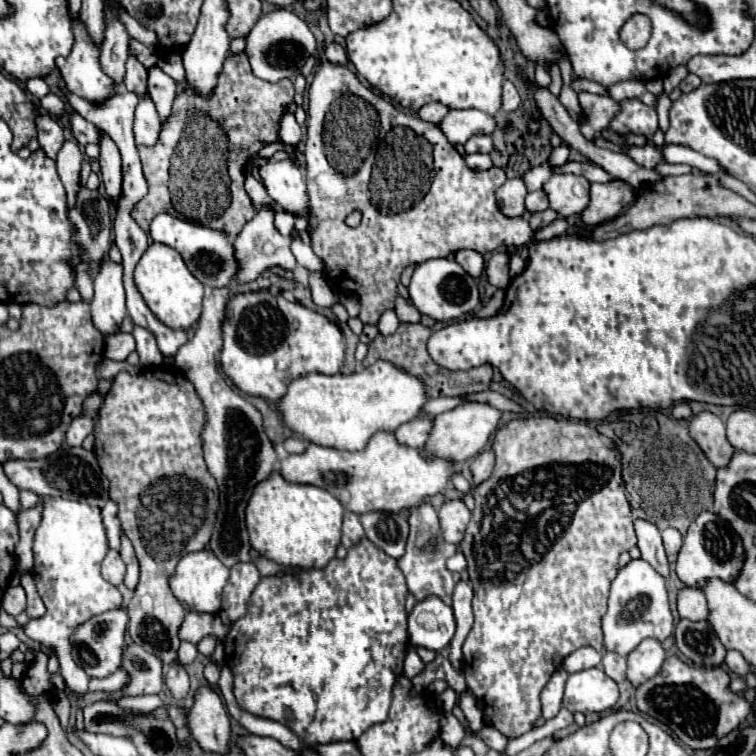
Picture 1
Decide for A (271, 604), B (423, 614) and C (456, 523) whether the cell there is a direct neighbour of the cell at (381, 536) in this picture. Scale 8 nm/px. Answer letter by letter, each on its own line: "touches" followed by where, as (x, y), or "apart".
A: touches (380, 548)
B: apart
C: apart

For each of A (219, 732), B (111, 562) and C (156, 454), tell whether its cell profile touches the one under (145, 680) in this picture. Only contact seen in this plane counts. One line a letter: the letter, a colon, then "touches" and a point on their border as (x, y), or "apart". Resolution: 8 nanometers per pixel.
A: apart
B: apart
C: touches (147, 650)

